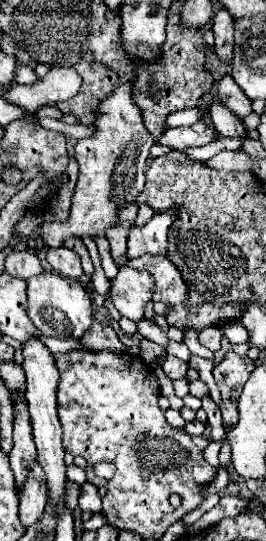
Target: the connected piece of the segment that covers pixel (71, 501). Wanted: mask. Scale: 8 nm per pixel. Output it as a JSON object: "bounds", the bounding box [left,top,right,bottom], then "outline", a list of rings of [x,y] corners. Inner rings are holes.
{"bounds":[66,482,80,510],"outline":[[[66,482],[66,506],[72,508],[72,510],[78,506],[78,492],[80,492],[78,484]]]}

